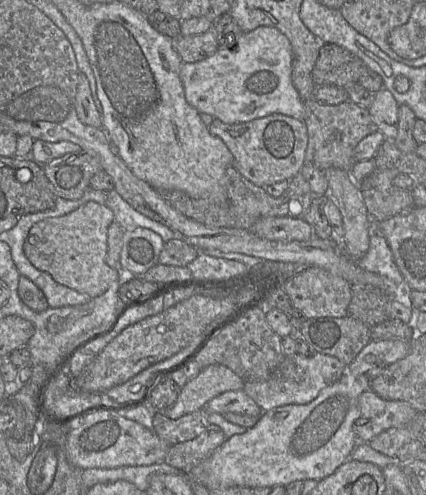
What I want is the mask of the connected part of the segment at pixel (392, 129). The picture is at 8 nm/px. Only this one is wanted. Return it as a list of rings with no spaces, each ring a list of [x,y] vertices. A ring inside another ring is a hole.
[[[384,87],[374,94],[374,100],[368,108],[378,131],[390,140],[394,140],[398,134],[398,108],[399,104]]]

